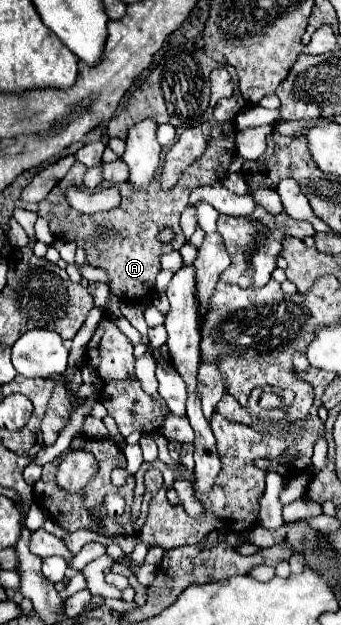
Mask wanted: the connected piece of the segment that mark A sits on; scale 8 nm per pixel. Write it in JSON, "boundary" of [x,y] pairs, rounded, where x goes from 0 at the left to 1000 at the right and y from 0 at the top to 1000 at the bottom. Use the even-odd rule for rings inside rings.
{"boundary":[[[616,187],[616,222],[604,232],[604,242],[592,251],[581,251],[534,280],[528,290],[504,302],[469,302],[469,286],[452,286],[434,299],[422,302],[393,302],[381,293],[352,293],[352,312],[358,325],[340,334],[276,341],[276,344],[246,344],[223,338],[199,318],[194,309],[158,309],[117,322],[111,328],[111,344],[135,347],[147,354],[147,366],[164,379],[217,386],[229,395],[252,402],[252,418],[299,427],[317,434],[328,446],[328,466],[358,478],[358,482],[422,482],[457,469],[452,462],[452,446],[469,434],[469,408],[496,405],[510,398],[528,398],[545,384],[525,360],[528,344],[551,328],[551,312],[569,299],[581,296],[610,296],[592,290],[645,290],[669,264],[680,258],[680,248],[692,248],[692,232],[663,232],[657,229],[657,200],[628,194]],[[475,306],[475,312],[469,312]],[[499,363],[510,370],[513,381],[504,389],[469,392],[463,387],[463,370]],[[455,378],[455,386],[446,386]]]}

